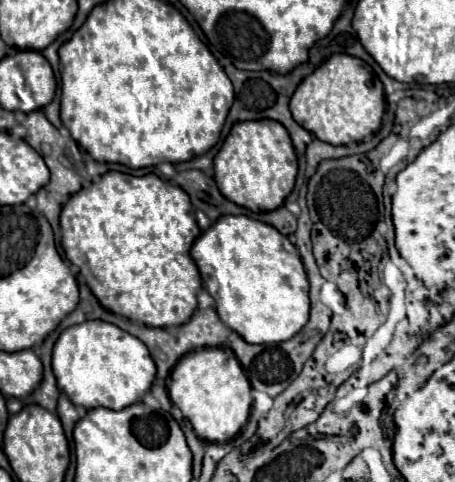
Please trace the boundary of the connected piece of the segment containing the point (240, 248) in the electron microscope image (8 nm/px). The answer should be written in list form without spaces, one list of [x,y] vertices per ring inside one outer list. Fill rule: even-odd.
[[[222,215],[196,239],[190,255],[200,269],[206,291],[214,299],[218,317],[248,343],[280,343],[306,325],[310,311],[306,271],[298,249],[276,227],[246,215]]]

